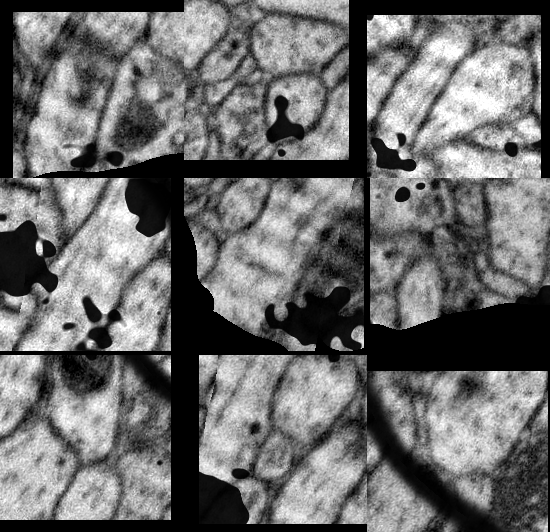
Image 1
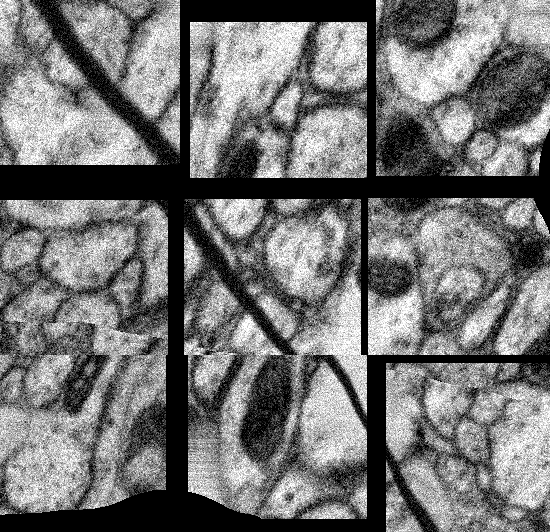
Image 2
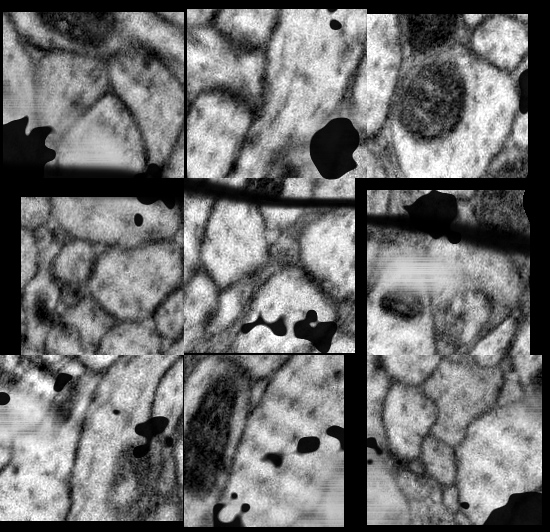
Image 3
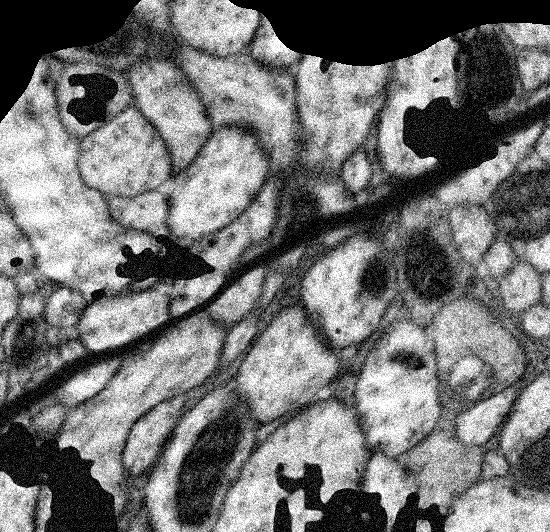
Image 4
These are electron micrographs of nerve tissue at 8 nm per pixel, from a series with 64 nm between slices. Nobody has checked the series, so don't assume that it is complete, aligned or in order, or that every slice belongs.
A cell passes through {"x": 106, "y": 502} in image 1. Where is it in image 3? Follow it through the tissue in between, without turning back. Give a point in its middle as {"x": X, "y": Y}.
{"x": 408, "y": 413}

